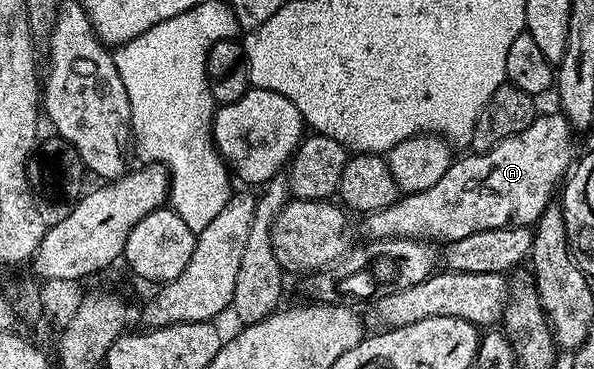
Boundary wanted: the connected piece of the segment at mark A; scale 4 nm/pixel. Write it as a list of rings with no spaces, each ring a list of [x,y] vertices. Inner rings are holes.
[[[538,115],[537,119],[531,122],[531,126],[527,126],[527,130],[499,142],[499,146],[495,146],[491,151],[468,154],[469,156],[463,157],[462,160],[461,157],[454,159],[447,174],[443,174],[443,178],[439,178],[435,186],[402,195],[391,206],[368,213],[364,217],[368,239],[448,242],[467,238],[467,234],[479,234],[479,230],[495,230],[510,225],[536,225],[545,207],[554,203],[555,193],[562,187],[567,173],[574,167],[573,136],[574,131],[564,116]]]

